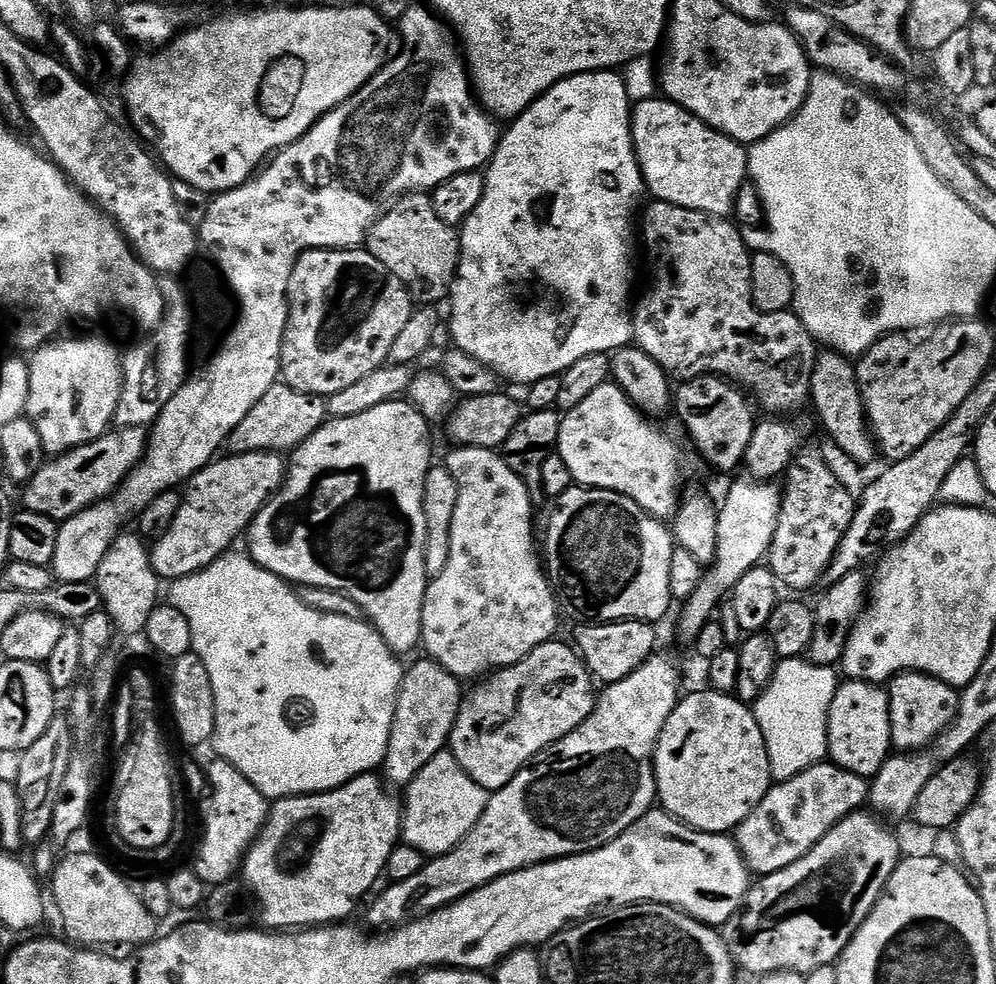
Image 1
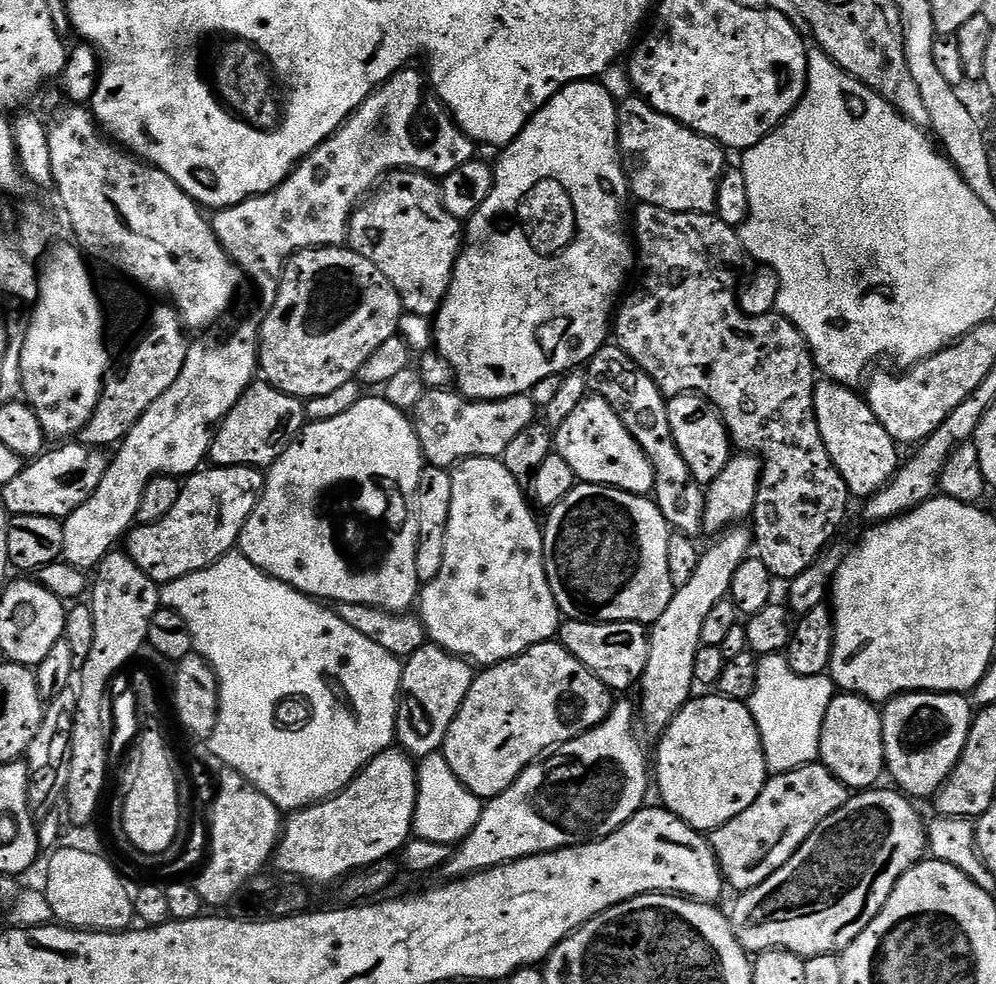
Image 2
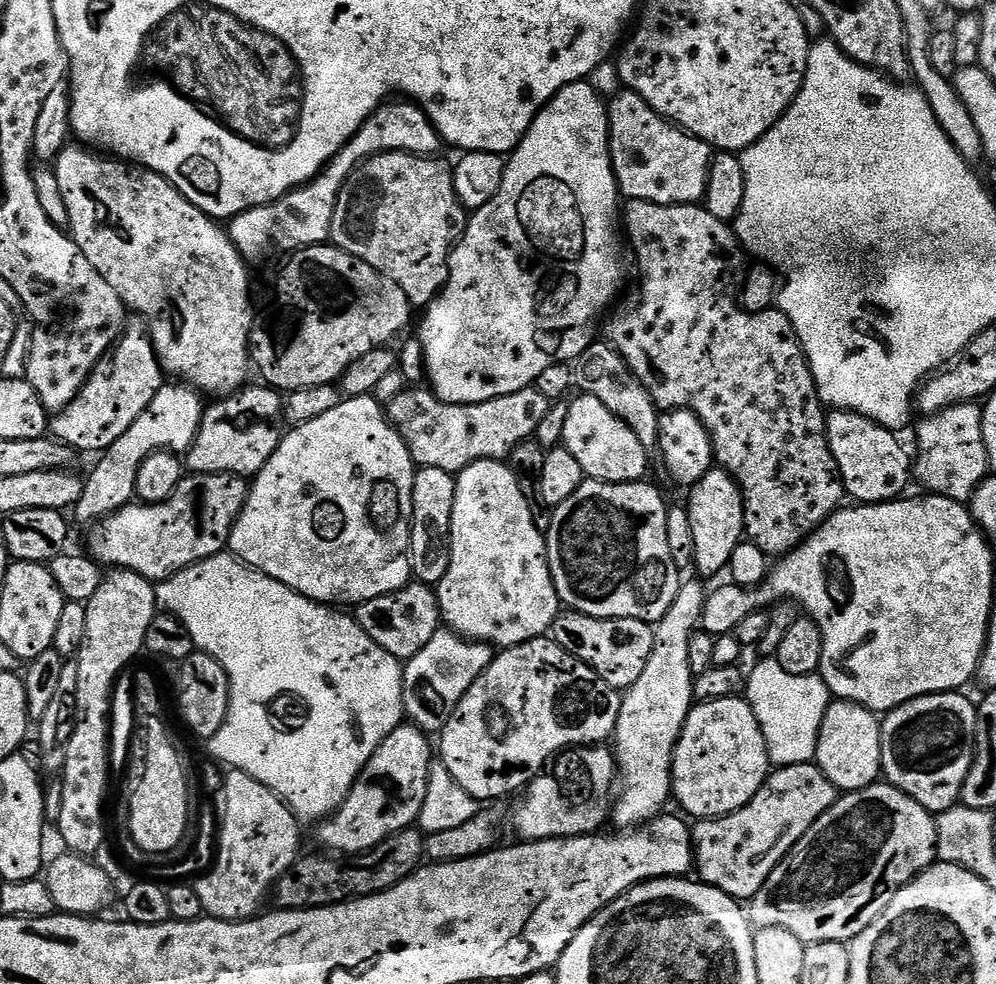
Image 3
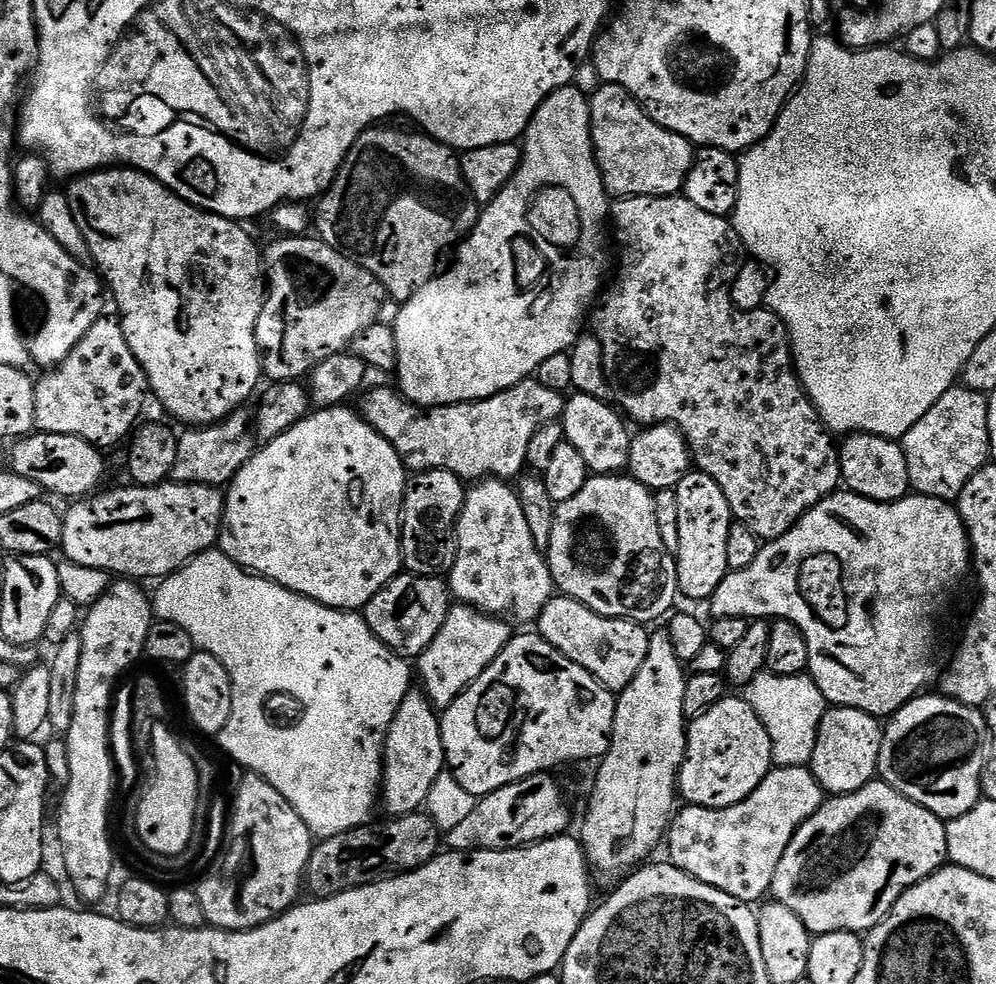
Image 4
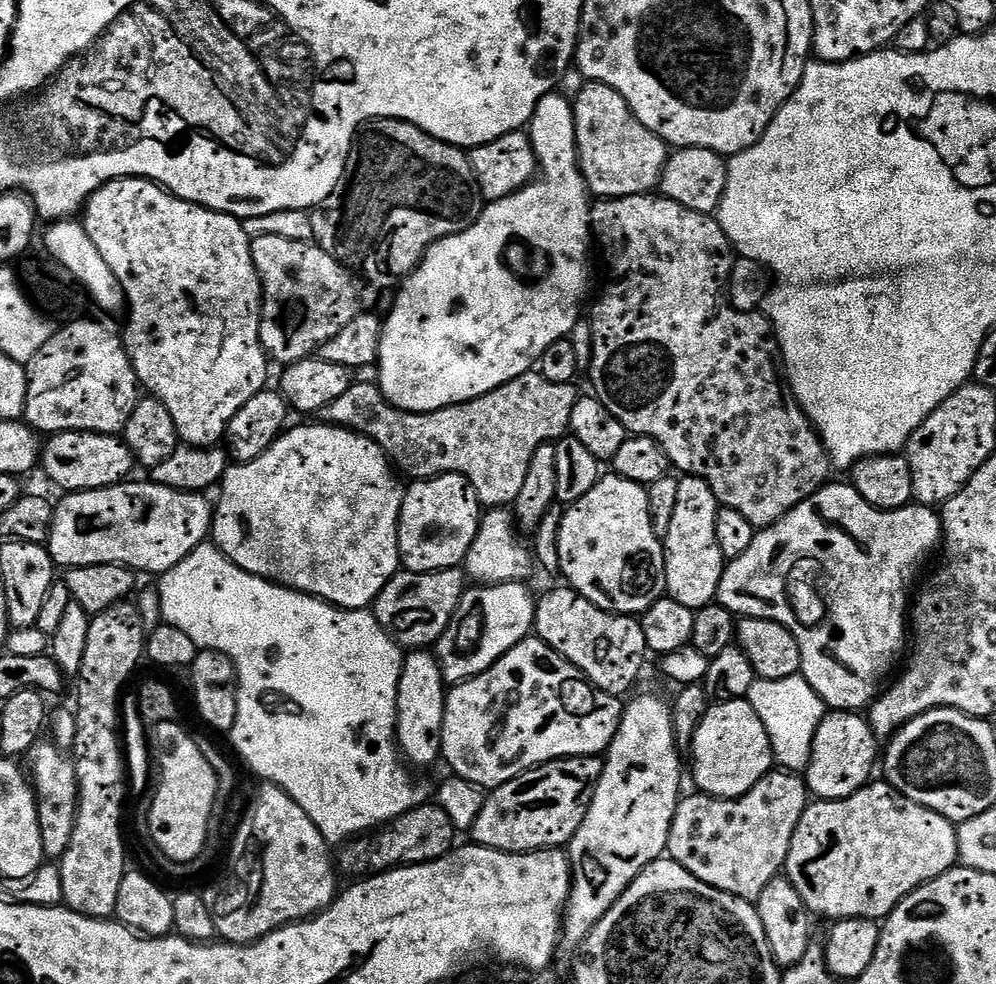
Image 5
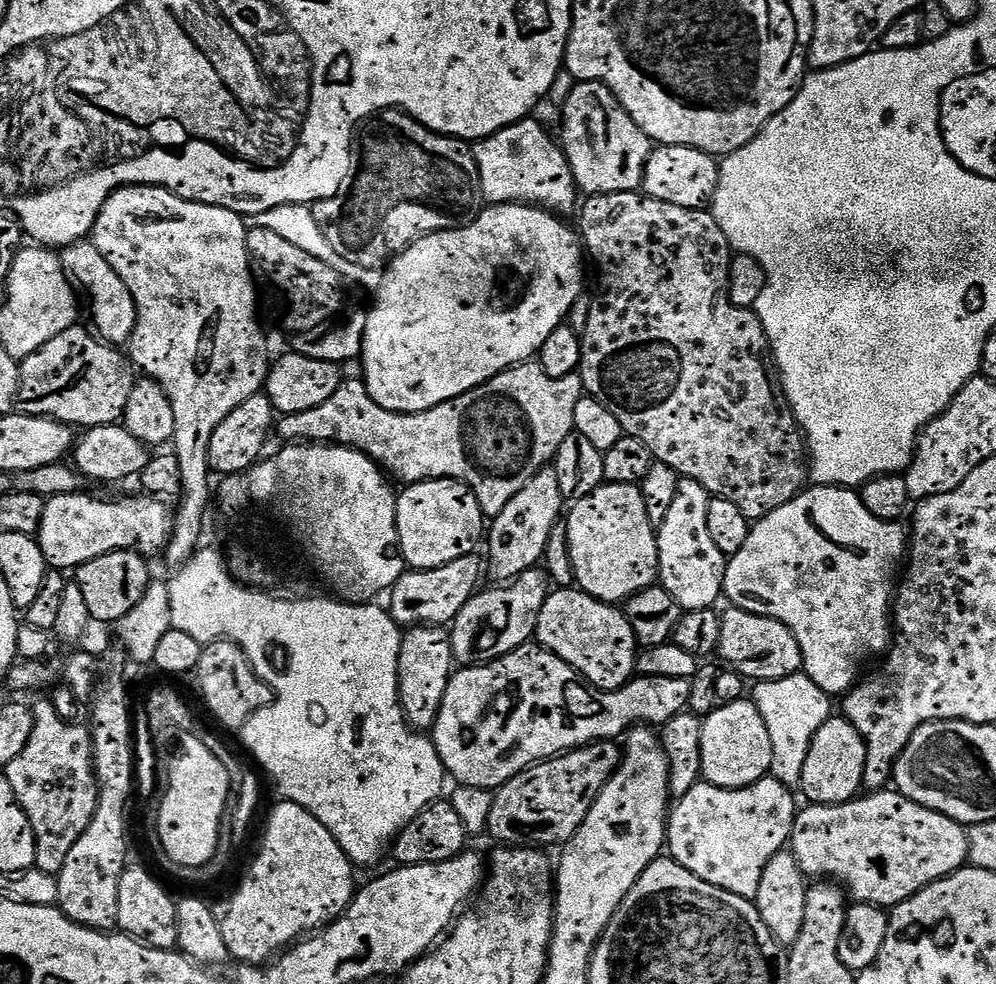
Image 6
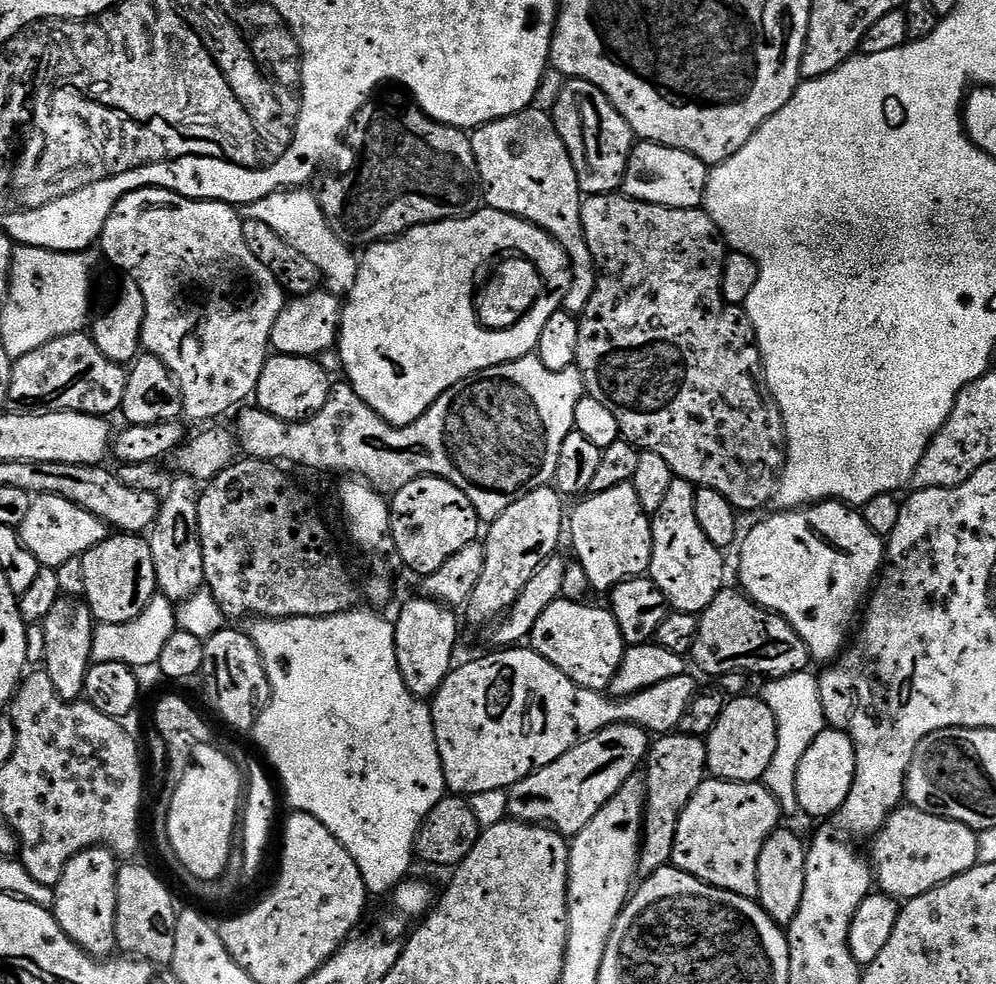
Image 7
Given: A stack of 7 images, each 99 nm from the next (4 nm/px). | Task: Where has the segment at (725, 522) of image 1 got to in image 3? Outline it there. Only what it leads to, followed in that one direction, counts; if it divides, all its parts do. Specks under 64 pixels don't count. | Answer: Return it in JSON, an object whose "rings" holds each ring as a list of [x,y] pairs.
{"rings":[[[696,580],[681,583],[670,610],[655,625],[654,650],[650,650],[650,662],[646,662],[642,678],[622,696],[614,733],[618,799],[610,813],[611,823],[620,830],[656,819],[661,815],[660,807],[672,796],[672,755],[694,703],[689,642],[701,623],[706,599],[706,588]]]}

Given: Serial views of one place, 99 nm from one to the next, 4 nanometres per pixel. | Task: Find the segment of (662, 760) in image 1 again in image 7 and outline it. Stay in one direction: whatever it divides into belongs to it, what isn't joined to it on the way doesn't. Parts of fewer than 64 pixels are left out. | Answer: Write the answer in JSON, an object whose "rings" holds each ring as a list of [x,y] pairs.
{"rings":[[[741,694],[725,703],[714,730],[706,738],[708,771],[717,780],[755,784],[768,775],[770,762],[776,756],[780,737],[778,716],[773,705],[756,696]]]}

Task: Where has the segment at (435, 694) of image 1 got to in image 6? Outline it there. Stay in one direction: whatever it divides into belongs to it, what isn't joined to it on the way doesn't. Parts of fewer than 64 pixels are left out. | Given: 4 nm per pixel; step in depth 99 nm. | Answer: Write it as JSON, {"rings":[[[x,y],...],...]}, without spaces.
{"rings":[[[537,566],[526,570],[521,576],[503,586],[492,587],[496,588],[485,587],[477,591],[452,620],[452,659],[457,665],[489,664],[491,660],[497,660],[516,648],[521,648],[536,635],[538,614],[550,591],[550,577],[547,571]]]}

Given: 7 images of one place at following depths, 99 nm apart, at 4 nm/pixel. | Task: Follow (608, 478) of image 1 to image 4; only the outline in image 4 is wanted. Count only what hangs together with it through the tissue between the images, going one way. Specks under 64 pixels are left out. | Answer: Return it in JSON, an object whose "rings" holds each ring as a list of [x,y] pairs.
{"rings":[[[572,394],[567,397],[564,406],[562,423],[565,441],[574,446],[578,454],[582,454],[588,471],[592,474],[620,474],[628,467],[628,455],[632,445],[632,436],[627,428],[629,425],[625,417],[608,404],[610,403],[598,397]]]}

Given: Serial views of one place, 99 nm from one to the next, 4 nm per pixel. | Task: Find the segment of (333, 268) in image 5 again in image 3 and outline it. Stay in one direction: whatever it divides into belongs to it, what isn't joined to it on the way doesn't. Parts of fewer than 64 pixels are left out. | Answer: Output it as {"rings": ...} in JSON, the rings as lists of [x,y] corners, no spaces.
{"rings":[[[327,243],[313,244],[310,248],[297,248],[294,252],[289,252],[283,257],[284,265],[276,272],[276,281],[272,284],[272,297],[268,300],[268,309],[263,309],[262,315],[257,319],[252,329],[252,339],[250,341],[250,360],[260,371],[260,376],[265,385],[269,388],[279,390],[281,393],[297,392],[310,386],[326,386],[336,384],[343,377],[346,369],[362,354],[370,354],[370,350],[385,347],[404,327],[408,324],[408,311],[410,305],[406,294],[396,284],[391,284],[380,272],[375,272],[366,262],[346,254],[341,248],[329,246]]]}

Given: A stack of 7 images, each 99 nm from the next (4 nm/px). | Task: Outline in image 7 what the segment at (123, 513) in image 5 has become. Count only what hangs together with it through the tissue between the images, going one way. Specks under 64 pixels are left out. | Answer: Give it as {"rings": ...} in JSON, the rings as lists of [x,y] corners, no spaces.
{"rings":[[[54,494],[33,495],[26,522],[22,522],[18,531],[22,542],[30,550],[30,554],[38,558],[40,565],[54,569],[60,568],[62,562],[70,562],[70,558],[83,557],[84,553],[107,540],[110,535],[110,529],[103,520],[82,510],[82,506]]]}

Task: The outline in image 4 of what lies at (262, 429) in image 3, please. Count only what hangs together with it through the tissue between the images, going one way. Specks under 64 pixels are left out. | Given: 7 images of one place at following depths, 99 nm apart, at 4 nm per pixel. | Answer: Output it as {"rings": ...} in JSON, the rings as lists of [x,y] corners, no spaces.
{"rings":[[[247,407],[207,426],[192,426],[178,436],[178,458],[174,460],[171,479],[178,484],[210,484],[227,486],[258,451],[254,416]]]}

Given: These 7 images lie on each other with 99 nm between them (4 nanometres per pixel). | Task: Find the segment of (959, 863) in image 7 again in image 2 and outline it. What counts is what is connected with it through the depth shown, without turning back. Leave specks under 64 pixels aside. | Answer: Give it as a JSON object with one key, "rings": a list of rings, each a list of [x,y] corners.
{"rings":[[[877,786],[849,795],[842,810],[834,810],[834,814],[830,814],[830,818],[823,820],[818,826],[818,830],[814,830],[814,834],[810,834],[810,838],[806,838],[806,842],[802,842],[802,846],[798,846],[798,850],[790,858],[790,862],[786,862],[786,866],[774,870],[774,874],[770,874],[770,878],[766,878],[766,882],[754,886],[748,892],[741,892],[735,897],[737,899],[736,905],[733,906],[732,912],[730,911],[730,919],[734,934],[740,945],[744,947],[745,952],[759,954],[768,952],[772,948],[783,948],[785,952],[792,952],[795,956],[805,958],[831,956],[843,953],[844,949],[850,946],[850,942],[854,942],[854,938],[858,938],[858,934],[862,934],[862,930],[866,930],[866,926],[870,926],[870,922],[880,913],[882,906],[886,906],[886,902],[890,898],[894,886],[902,878],[902,874],[906,874],[914,865],[925,859],[928,852],[926,824],[923,819],[920,821],[920,816],[916,813],[915,806],[912,805],[915,803],[905,793],[893,790],[891,787],[888,787],[889,789],[884,787]]]}

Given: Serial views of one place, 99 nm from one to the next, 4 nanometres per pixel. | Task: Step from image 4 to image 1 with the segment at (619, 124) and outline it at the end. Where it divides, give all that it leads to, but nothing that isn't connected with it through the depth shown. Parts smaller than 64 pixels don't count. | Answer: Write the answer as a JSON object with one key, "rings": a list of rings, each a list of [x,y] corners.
{"rings":[[[663,98],[634,105],[632,141],[645,189],[655,199],[711,216],[728,218],[733,215],[738,190],[749,179],[745,145],[703,124],[674,101]]]}

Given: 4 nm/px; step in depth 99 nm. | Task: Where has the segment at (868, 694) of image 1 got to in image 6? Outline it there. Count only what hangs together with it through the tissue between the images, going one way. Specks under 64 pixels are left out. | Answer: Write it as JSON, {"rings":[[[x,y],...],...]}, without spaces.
{"rings":[[[833,714],[810,742],[810,754],[806,754],[806,766],[802,766],[798,788],[804,791],[805,801],[814,804],[844,804],[848,800],[857,799],[864,783],[865,770],[866,742],[862,734],[858,734],[856,727],[843,715]]]}

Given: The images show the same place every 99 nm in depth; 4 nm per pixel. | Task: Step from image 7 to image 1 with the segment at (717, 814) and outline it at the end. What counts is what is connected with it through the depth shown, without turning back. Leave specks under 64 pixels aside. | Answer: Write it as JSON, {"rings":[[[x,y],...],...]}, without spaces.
{"rings":[[[815,764],[789,780],[773,783],[758,806],[734,830],[736,845],[748,864],[749,873],[769,876],[802,858],[842,818],[868,804],[867,779],[837,764]]]}

